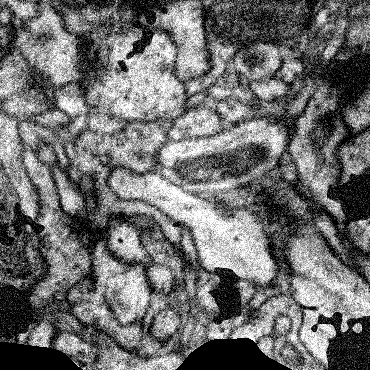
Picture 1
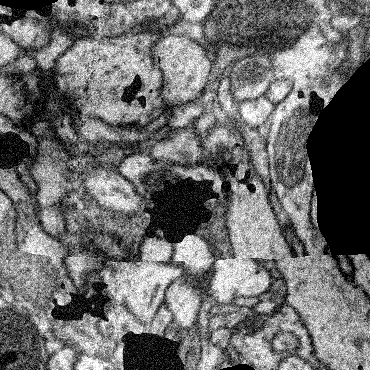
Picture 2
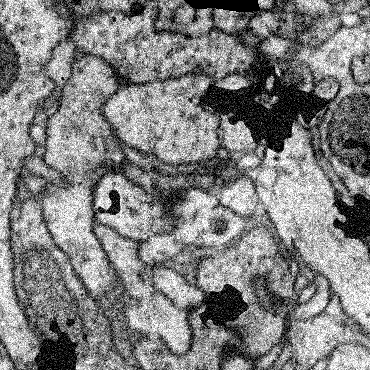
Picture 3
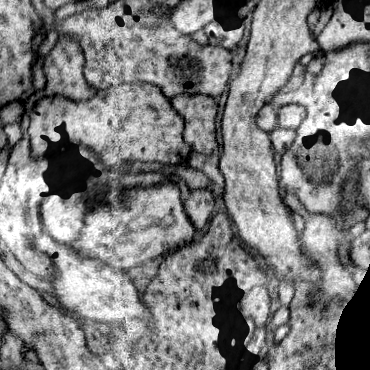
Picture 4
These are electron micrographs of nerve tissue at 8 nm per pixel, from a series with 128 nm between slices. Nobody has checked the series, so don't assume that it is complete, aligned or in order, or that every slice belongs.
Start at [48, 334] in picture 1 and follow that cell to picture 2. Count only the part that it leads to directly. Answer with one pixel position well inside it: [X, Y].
[60, 367]

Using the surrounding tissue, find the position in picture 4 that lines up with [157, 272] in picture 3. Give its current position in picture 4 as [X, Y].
[126, 274]

